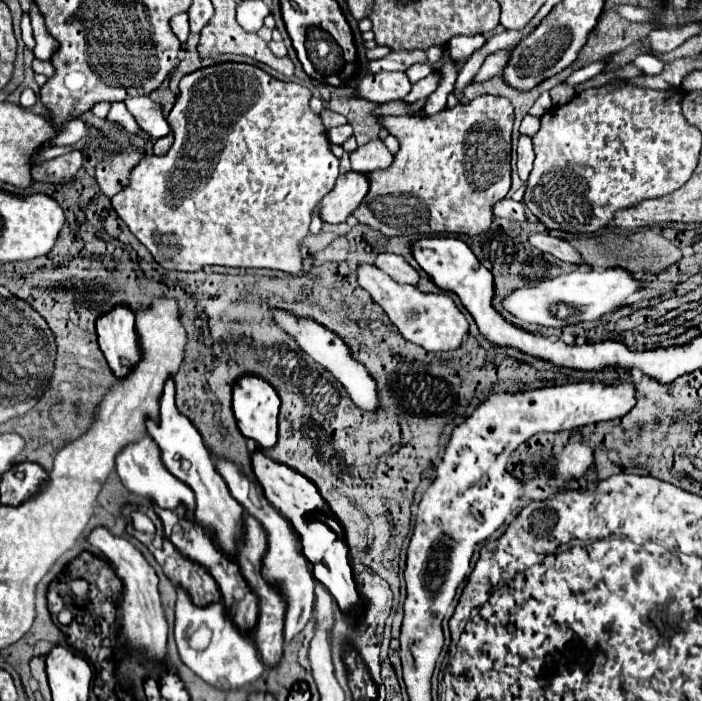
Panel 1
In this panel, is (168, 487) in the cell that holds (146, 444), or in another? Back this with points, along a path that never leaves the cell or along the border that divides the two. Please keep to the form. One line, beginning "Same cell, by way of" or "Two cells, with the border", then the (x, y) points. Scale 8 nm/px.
Same cell, by way of (152, 466)

